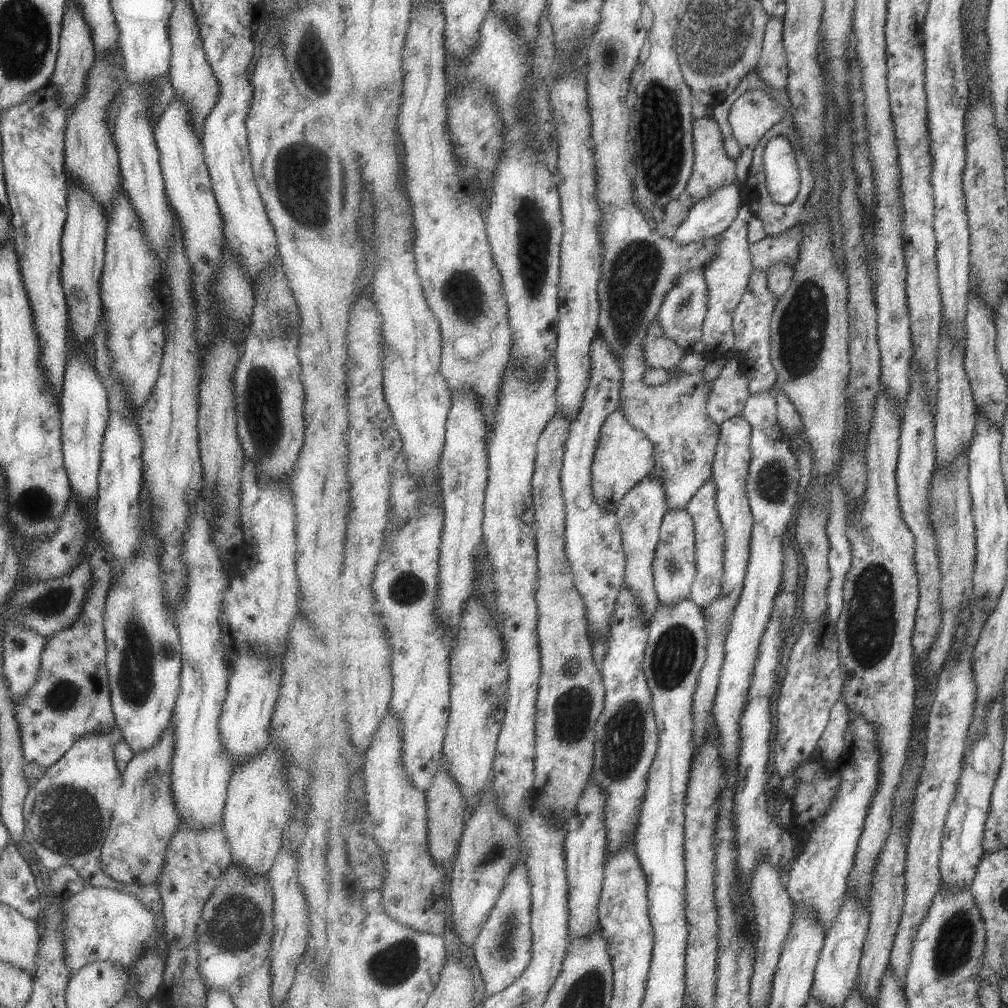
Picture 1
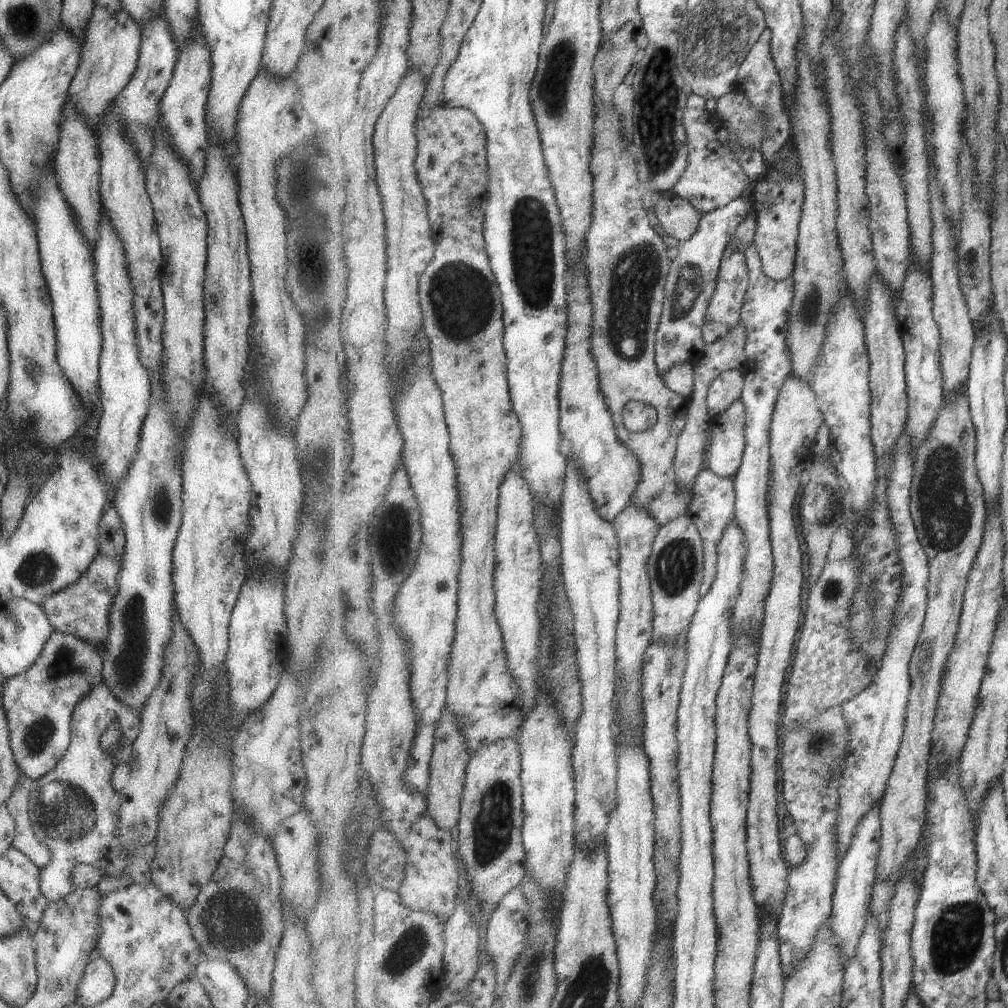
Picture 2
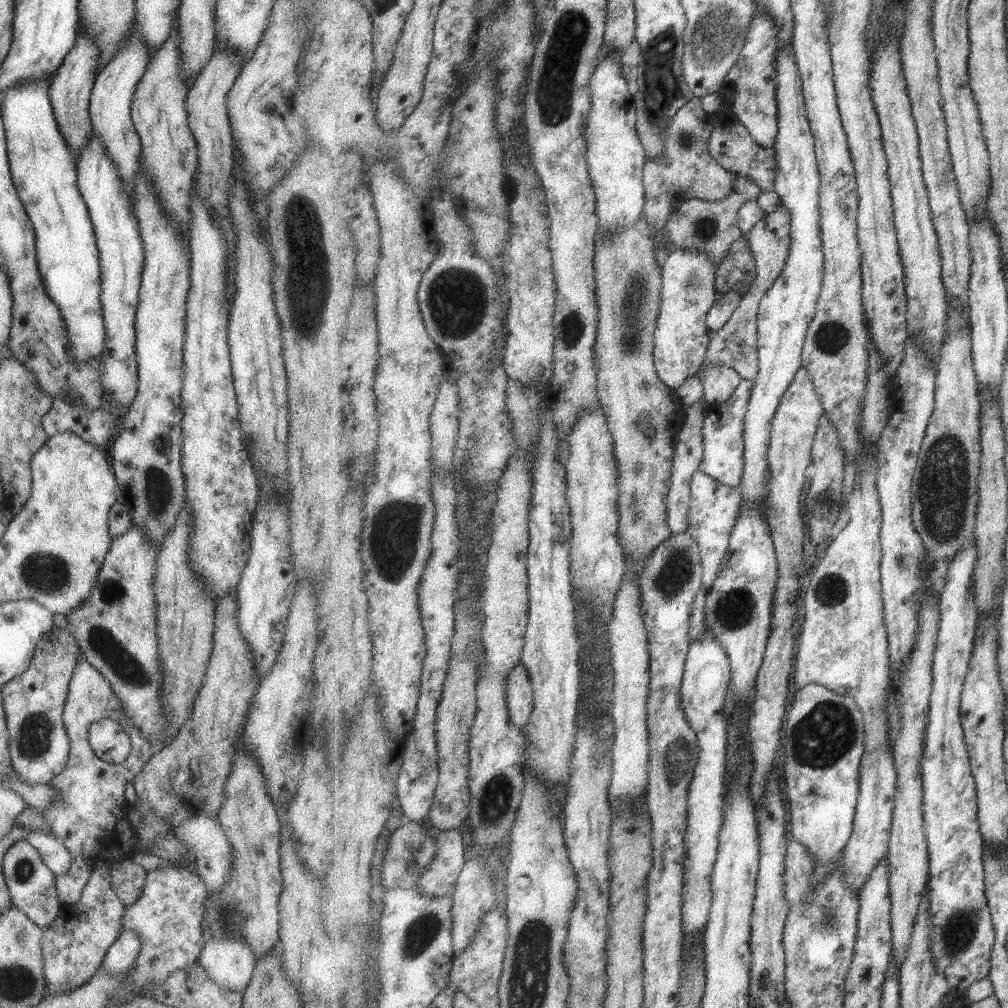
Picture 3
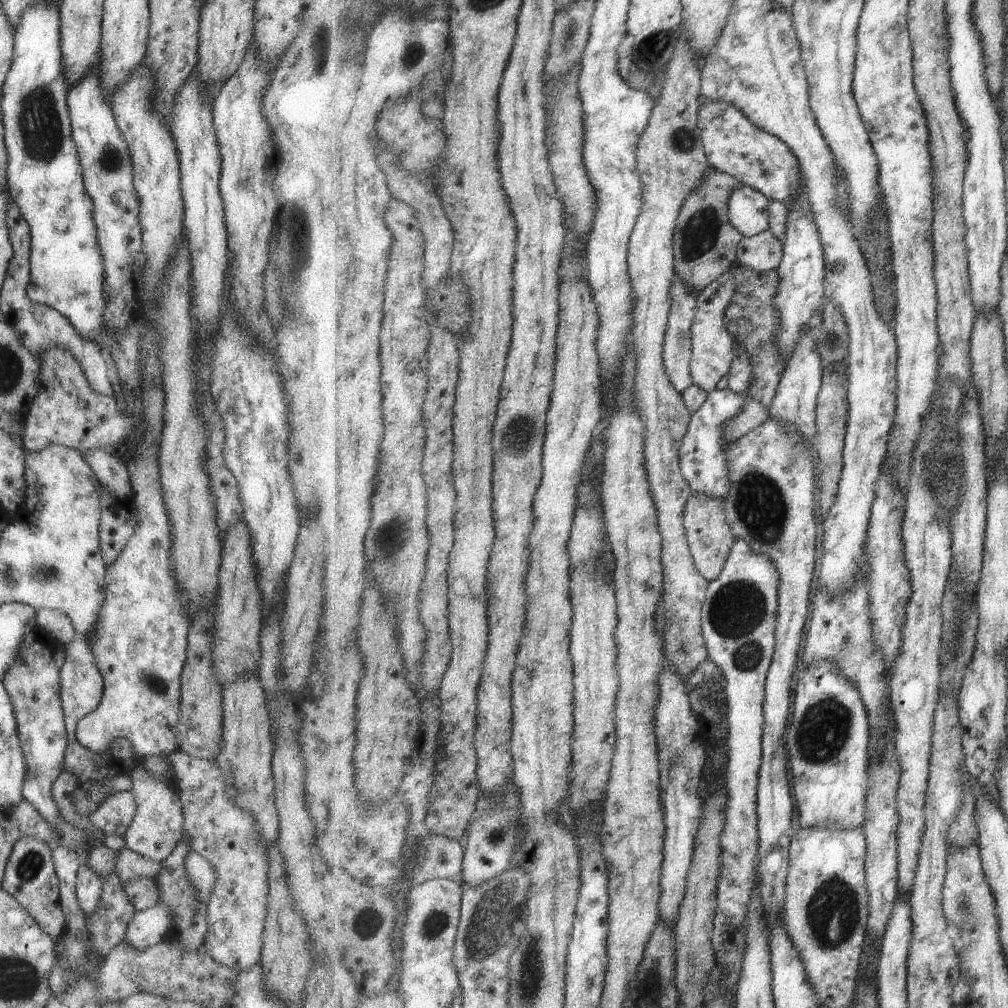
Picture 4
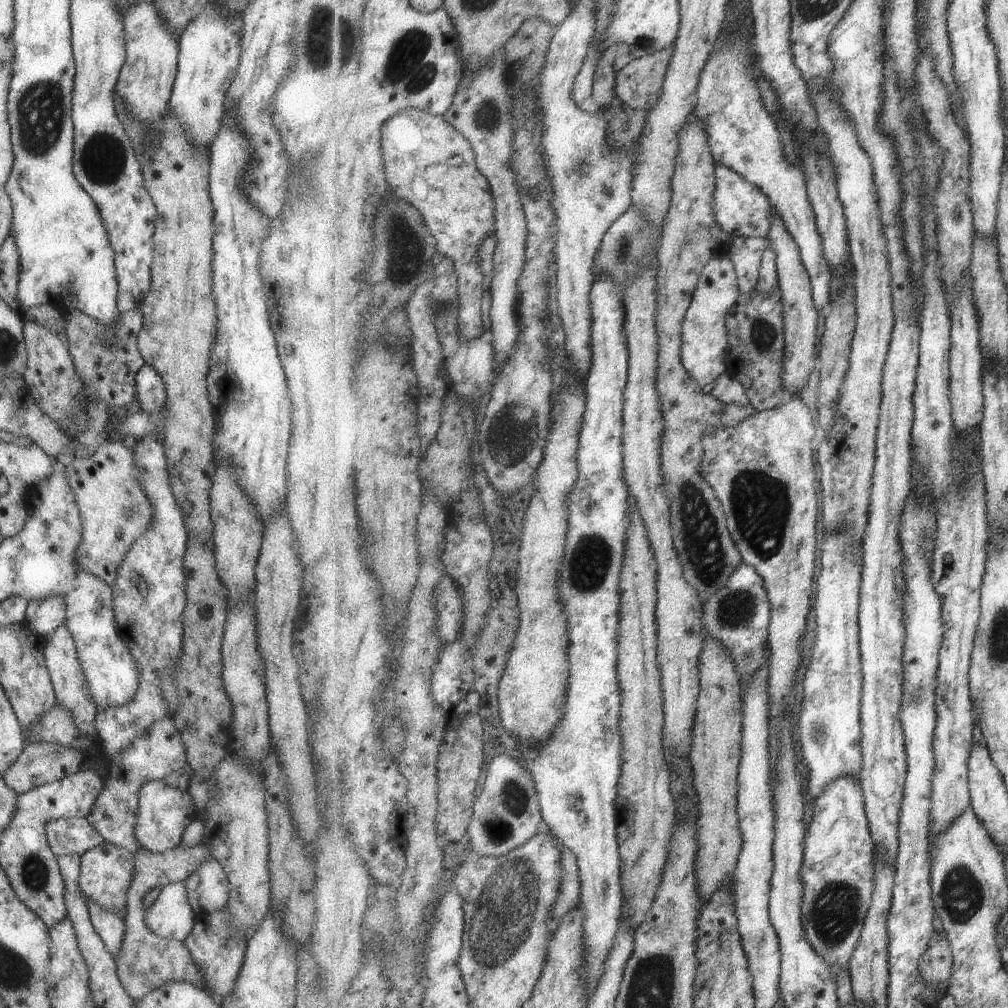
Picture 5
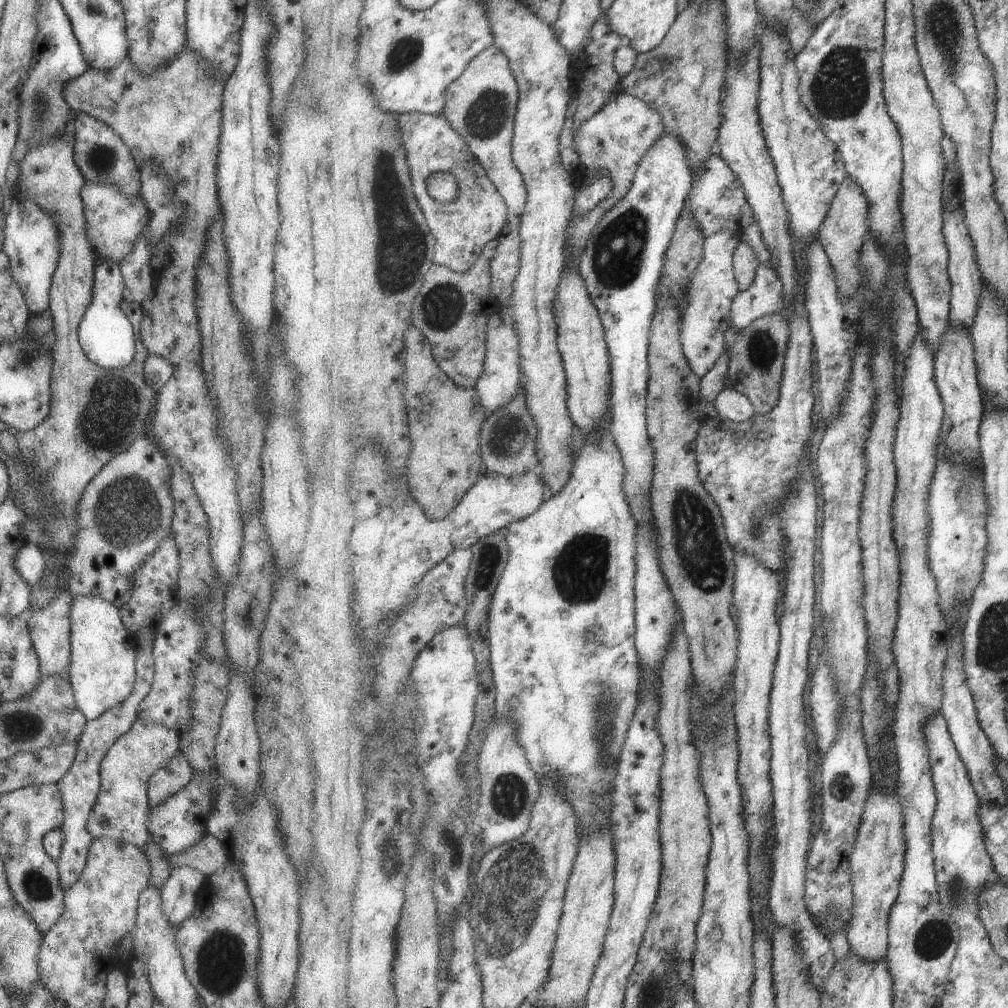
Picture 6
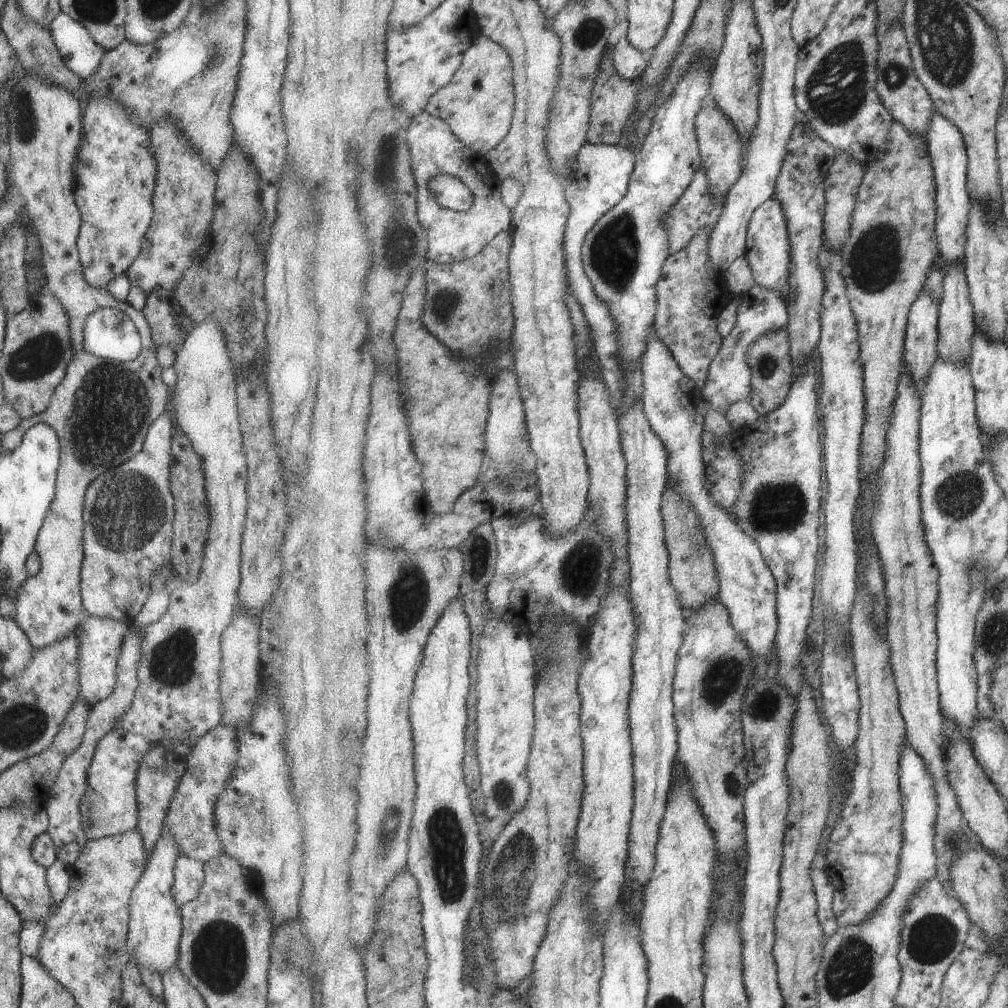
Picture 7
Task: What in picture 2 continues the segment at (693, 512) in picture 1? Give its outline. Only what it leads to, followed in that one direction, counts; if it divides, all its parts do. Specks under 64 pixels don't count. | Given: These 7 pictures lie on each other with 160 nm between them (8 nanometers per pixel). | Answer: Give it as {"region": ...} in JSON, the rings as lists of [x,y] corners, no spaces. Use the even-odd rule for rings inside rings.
{"region":[[[709,468],[703,469],[692,486],[692,503],[687,516],[696,521],[700,535],[704,540],[704,582],[700,586],[700,595],[707,596],[715,582],[718,571],[718,548],[724,539],[725,529],[736,518],[736,484],[734,479],[719,476]]]}

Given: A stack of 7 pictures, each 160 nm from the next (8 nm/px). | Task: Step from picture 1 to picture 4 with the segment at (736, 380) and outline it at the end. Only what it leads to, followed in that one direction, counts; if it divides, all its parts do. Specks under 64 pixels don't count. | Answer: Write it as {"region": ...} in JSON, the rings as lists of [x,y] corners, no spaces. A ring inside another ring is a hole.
{"region":[[[729,272],[699,292],[697,316],[692,326],[694,357],[690,367],[694,382],[708,393],[723,386],[731,370],[735,339],[726,325],[726,310],[732,303],[735,291],[736,280]]]}

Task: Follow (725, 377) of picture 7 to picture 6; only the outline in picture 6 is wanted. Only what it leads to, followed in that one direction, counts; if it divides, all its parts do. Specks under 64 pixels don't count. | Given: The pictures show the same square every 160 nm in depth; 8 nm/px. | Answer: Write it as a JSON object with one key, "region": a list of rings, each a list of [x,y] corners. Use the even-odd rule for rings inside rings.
{"region":[[[761,263],[749,290],[741,291],[733,301],[731,320],[737,331],[750,327],[765,315],[783,313],[786,302],[783,283],[773,267]]]}

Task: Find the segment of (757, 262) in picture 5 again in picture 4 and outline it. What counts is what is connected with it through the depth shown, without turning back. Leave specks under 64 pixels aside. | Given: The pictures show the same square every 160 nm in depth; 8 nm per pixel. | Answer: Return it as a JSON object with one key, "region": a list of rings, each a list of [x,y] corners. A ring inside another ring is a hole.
{"region":[[[770,228],[761,234],[744,237],[736,250],[739,262],[760,273],[778,270],[784,255],[784,242]]]}

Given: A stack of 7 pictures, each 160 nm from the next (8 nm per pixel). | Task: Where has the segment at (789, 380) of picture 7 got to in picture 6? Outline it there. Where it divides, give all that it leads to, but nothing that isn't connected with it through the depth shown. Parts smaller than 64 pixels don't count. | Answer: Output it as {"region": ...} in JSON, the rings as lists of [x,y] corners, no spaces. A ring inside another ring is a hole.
{"region":[[[775,313],[761,317],[742,331],[737,330],[737,327],[731,326],[725,333],[727,352],[730,356],[730,380],[734,383],[735,390],[750,398],[756,416],[769,414],[780,399],[790,343],[790,322],[783,313]]]}

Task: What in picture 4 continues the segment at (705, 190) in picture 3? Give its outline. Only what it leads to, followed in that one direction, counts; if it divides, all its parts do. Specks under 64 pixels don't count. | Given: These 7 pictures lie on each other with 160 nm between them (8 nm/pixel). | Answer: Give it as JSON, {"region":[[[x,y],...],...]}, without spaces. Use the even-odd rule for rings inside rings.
{"region":[[[683,36],[681,43],[685,44],[688,50],[685,52],[685,56],[674,56],[665,72],[662,73],[663,86],[661,86],[661,92],[659,92],[660,97],[655,99],[652,118],[636,150],[640,179],[644,188],[644,206],[641,209],[641,214],[630,240],[628,267],[635,296],[634,325],[631,334],[638,354],[638,369],[635,379],[636,407],[645,422],[647,422],[644,455],[662,534],[663,602],[668,614],[668,627],[666,628],[666,635],[663,637],[665,640],[665,656],[667,662],[669,662],[669,667],[673,667],[682,676],[682,679],[687,682],[688,676],[692,675],[692,672],[696,671],[696,668],[710,656],[702,629],[702,608],[704,607],[710,582],[696,567],[684,527],[684,512],[688,500],[692,497],[693,490],[689,481],[684,477],[684,473],[681,472],[680,448],[683,439],[688,435],[692,412],[684,403],[682,393],[673,386],[672,380],[669,380],[668,374],[665,372],[664,342],[668,331],[668,320],[672,312],[672,284],[677,275],[674,260],[674,232],[677,228],[677,221],[680,218],[680,212],[687,197],[702,186],[703,178],[713,170],[713,167],[704,151],[704,142],[701,136],[700,124],[698,123],[702,105],[701,102],[697,101],[697,98],[702,94],[701,62],[703,62],[703,59],[699,59],[696,53],[690,50],[687,36]]]}

